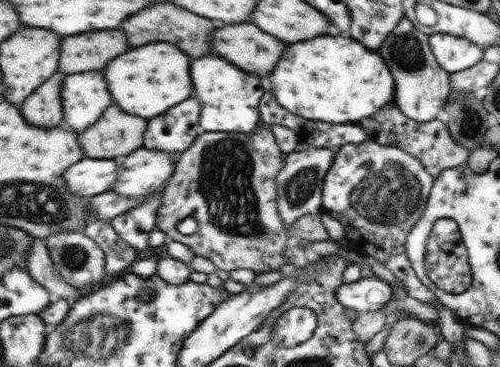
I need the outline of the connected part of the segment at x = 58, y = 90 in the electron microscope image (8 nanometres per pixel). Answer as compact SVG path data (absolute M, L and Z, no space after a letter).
M60 72L56 78L52 78L36 94L31 94L28 102L22 106L22 114L28 118L28 122L36 126L46 126L46 128L56 128L64 120L64 106L62 106L62 84L64 84L66 74Z

